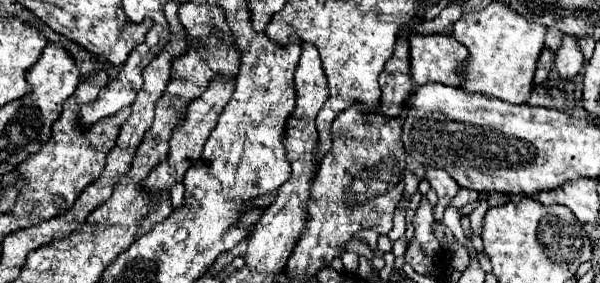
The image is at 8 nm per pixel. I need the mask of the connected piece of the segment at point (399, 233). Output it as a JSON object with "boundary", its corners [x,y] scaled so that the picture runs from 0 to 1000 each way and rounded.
{"boundary":[[[662,731],[662,746],[658,746],[658,767],[655,767],[655,809],[652,809],[652,823],[645,830],[652,852],[662,852],[665,837],[672,837],[672,823],[675,823],[675,760],[672,760],[672,746]]]}

